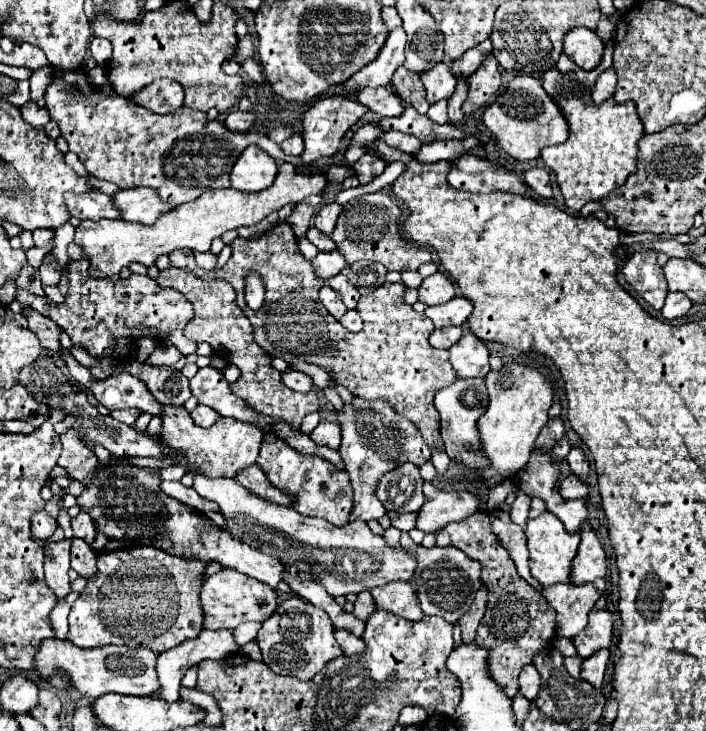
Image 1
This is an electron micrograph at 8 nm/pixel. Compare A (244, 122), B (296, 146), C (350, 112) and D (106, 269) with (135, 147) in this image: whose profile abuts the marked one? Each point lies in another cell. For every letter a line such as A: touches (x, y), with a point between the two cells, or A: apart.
A: touches (236, 131)
B: touches (286, 154)
C: touches (314, 160)
D: touches (201, 193)

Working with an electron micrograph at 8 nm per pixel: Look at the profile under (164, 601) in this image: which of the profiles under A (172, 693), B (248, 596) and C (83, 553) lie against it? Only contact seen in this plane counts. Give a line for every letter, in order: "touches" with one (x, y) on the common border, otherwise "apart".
A: touches (182, 642)
B: touches (200, 603)
C: touches (96, 566)

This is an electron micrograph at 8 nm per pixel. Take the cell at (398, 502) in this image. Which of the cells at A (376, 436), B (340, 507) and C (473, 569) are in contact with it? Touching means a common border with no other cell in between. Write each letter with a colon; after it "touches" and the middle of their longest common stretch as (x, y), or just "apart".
A: touches (384, 474)
B: apart
C: apart

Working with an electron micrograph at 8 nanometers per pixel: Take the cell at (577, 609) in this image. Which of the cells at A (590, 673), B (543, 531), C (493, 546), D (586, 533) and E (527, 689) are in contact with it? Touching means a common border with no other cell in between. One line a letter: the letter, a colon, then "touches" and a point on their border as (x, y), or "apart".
A: apart
B: touches (555, 583)
C: touches (552, 609)
D: touches (581, 583)
E: apart

